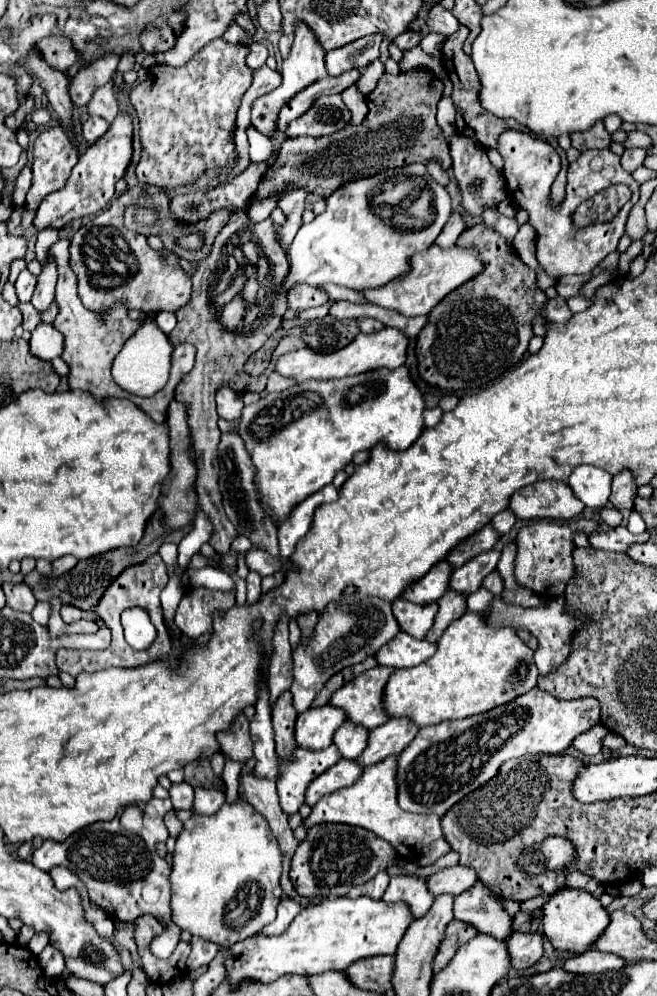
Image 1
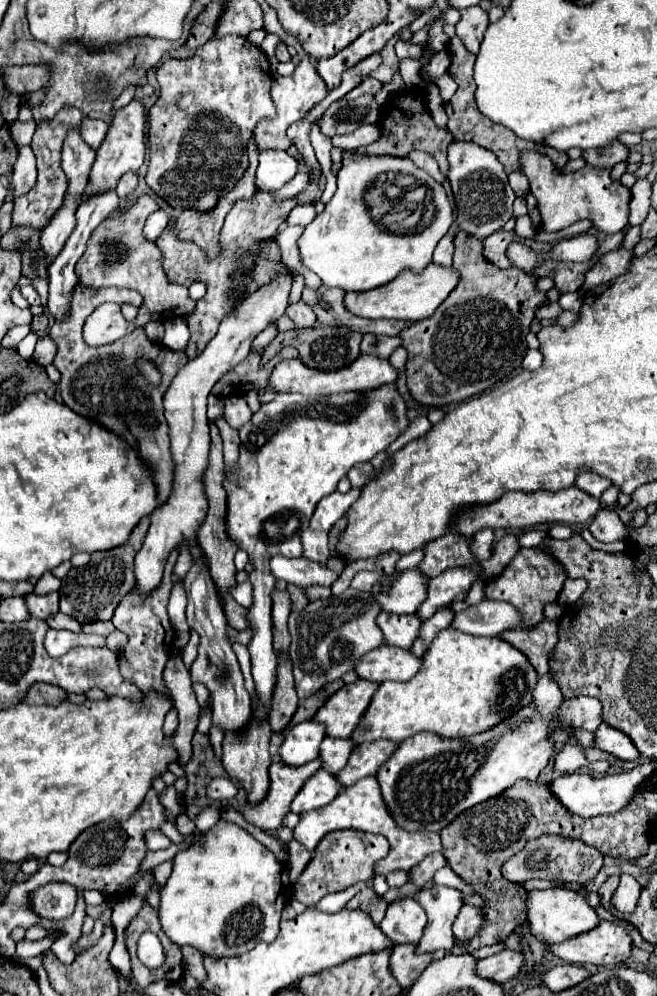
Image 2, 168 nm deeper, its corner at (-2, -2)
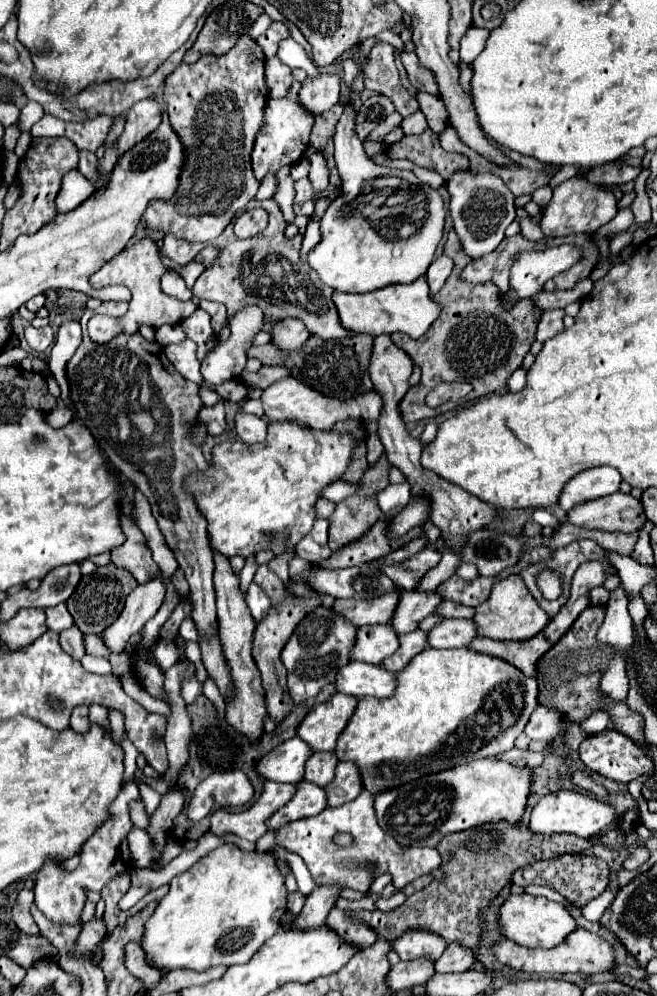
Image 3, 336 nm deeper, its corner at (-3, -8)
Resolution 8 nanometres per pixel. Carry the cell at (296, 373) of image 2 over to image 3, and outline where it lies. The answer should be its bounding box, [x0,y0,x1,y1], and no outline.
[261,376,383,430]

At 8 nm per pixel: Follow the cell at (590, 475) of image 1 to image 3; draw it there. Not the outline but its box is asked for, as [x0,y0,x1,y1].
[559,466,621,512]

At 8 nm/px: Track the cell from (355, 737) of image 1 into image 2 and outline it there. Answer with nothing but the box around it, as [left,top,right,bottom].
[320,738,352,774]

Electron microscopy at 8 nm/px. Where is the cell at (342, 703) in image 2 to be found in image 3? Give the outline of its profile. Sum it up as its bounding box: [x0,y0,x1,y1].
[297,694,357,752]

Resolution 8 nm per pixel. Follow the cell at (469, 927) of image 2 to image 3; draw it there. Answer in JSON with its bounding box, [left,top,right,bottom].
[435,944,475,974]

